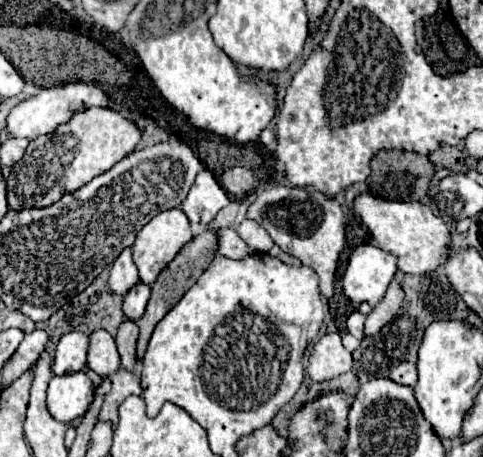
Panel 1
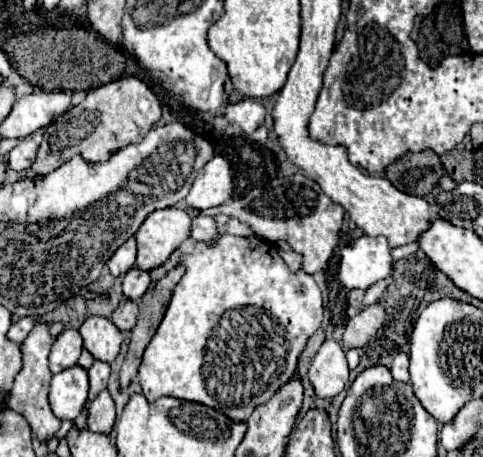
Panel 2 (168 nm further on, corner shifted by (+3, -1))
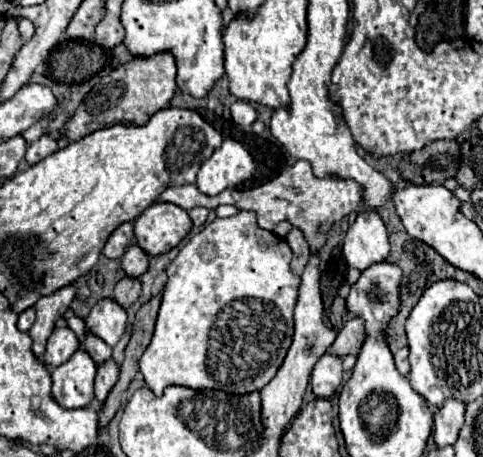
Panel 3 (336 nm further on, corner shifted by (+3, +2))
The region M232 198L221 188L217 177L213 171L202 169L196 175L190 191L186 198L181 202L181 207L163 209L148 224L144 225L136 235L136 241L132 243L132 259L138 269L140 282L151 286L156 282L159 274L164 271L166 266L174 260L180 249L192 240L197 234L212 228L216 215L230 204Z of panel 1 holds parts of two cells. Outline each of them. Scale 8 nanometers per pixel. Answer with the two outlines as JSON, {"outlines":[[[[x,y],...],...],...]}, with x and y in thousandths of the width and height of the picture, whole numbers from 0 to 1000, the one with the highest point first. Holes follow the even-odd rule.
{"outlines":[[[[418,370],[375,442],[375,457],[385,466],[398,510],[408,514],[437,501],[447,470],[476,446],[478,435],[458,411],[441,374]]],[[[375,453],[337,457],[337,464],[319,473],[306,490],[286,505],[282,527],[271,538],[273,567],[286,589],[290,617],[306,626],[319,621],[329,600],[402,516],[385,466]]]]}

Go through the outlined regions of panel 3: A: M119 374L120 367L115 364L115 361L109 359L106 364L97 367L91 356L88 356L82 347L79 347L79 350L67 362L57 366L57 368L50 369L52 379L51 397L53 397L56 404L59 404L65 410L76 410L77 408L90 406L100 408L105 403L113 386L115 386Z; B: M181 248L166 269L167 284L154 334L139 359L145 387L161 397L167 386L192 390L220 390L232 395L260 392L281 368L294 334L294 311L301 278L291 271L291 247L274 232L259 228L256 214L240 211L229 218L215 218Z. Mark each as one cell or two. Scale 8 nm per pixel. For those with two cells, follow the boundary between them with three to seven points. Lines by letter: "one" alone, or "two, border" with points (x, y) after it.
A: two, border (97, 367), (93, 380), (91, 405)
B: one

